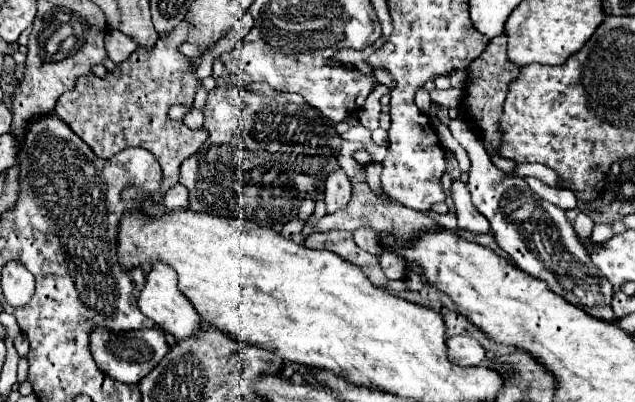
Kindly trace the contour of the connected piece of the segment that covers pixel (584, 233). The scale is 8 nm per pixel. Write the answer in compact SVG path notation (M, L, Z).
M571 209L571 211L567 211L567 217L569 217L571 225L575 227L575 231L577 231L581 243L591 241L591 231L593 231L593 225L595 225L595 223L591 221L591 217L587 217L585 213L581 213L579 209Z

